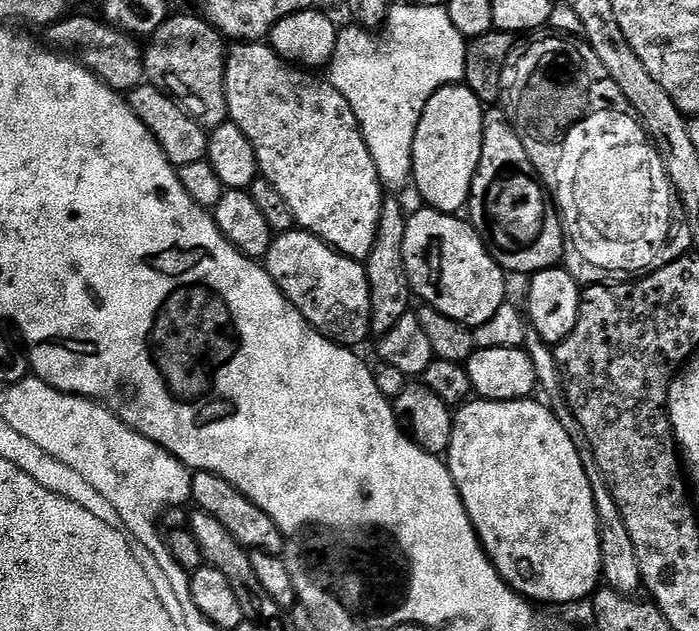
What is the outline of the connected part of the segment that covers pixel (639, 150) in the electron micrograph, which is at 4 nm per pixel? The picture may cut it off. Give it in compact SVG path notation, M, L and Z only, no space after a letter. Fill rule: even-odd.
M618 114L598 115L595 119L588 120L587 123L576 128L575 132L572 132L572 136L568 138L568 145L564 150L564 156L560 163L559 184L560 203L557 205L564 205L564 209L559 212L564 231L571 247L572 244L576 247L577 254L590 267L601 268L604 272L636 272L635 274L647 273L652 268L652 263L658 258L665 242L667 242L667 234L671 226L671 204L674 201L674 193L672 183L668 181L668 175L662 166L662 158L647 134L645 134L644 129L641 128L639 120L636 118L627 120Z

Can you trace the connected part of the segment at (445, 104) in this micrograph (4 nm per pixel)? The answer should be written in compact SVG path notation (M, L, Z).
M463 83L447 84L446 87L439 88L430 98L430 102L426 102L426 110L422 110L422 118L414 134L411 183L414 188L416 184L421 198L424 199L423 203L427 207L449 214L460 214L465 211L468 197L472 195L474 174L482 158L485 119L485 105L481 104L480 99Z

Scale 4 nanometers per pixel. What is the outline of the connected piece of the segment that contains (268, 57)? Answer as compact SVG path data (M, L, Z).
M236 42L227 49L224 61L224 90L226 92L226 106L228 107L228 120L236 124L241 134L252 144L253 154L256 156L256 167L259 175L268 181L268 184L282 196L286 206L292 211L292 219L303 231L316 236L324 244L329 244L341 256L348 256L351 260L367 261L374 246L374 238L378 234L378 218L386 199L385 189L378 178L378 170L374 166L374 158L370 158L370 150L360 133L358 118L354 118L354 110L350 110L350 102L338 94L335 86L327 79L315 80L315 75L301 70L296 66L289 66L275 50L264 42Z

